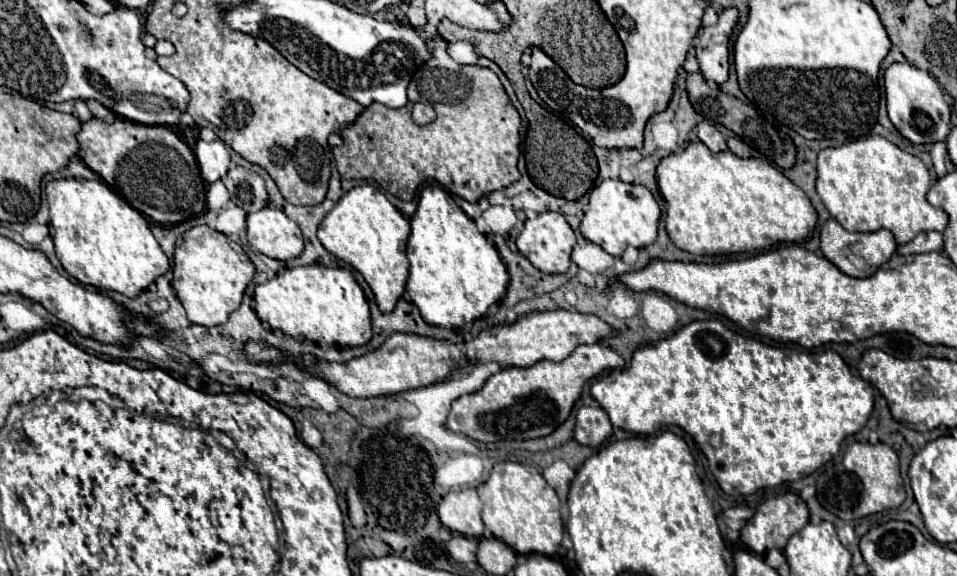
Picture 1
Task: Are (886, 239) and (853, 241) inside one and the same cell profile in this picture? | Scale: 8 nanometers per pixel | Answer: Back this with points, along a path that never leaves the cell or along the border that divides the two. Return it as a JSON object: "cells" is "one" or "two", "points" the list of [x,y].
{"cells":"one","points":[[868,242]]}

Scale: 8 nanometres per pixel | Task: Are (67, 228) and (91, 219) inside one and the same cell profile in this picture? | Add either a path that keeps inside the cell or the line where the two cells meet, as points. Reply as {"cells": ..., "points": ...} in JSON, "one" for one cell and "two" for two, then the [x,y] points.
{"cells":"one","points":[[78,219]]}

